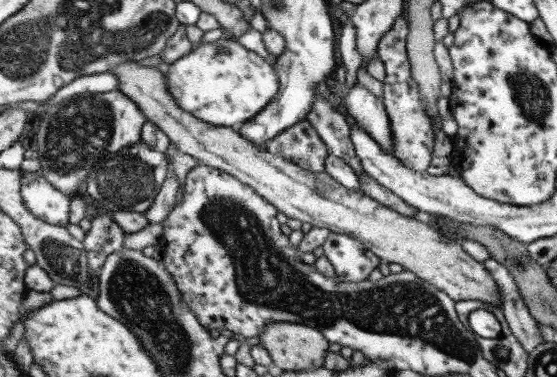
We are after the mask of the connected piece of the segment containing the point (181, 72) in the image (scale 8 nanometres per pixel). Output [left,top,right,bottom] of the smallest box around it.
[165,37,282,128]

